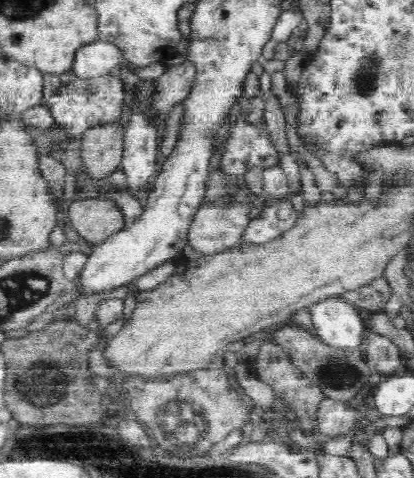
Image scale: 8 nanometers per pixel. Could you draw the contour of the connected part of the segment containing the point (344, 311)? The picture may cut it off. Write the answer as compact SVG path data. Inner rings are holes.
M333 297L318 302L311 307L310 314L314 326L312 331L324 345L347 352L360 350L360 346L367 343L366 336L363 336L363 333L367 330L366 323L359 316L357 308L351 306L351 303L345 302L341 297Z

